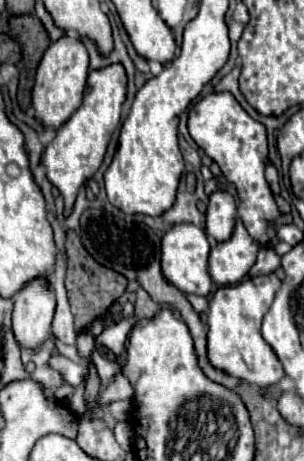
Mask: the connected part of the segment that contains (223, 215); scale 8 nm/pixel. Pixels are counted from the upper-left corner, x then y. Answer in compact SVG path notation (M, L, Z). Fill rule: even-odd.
M217 190L209 196L207 204L207 234L211 234L217 242L223 242L231 236L235 218L237 218L237 204L233 196L225 190Z

